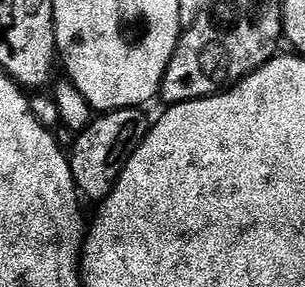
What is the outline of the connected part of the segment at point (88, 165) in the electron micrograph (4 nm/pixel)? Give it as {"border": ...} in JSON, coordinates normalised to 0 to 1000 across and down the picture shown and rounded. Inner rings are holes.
{"border":[[[423,373],[420,380],[393,380],[390,387],[351,387],[325,397],[275,453],[252,460],[249,481],[226,516],[223,551],[243,638],[279,690],[285,679],[295,693],[331,700],[351,693],[367,672],[367,659],[380,645],[393,603],[407,603],[407,575],[420,575],[433,533],[446,533],[446,519],[459,519],[472,477],[492,460],[498,415],[495,404],[479,404],[479,394],[475,383],[449,373]]]}

